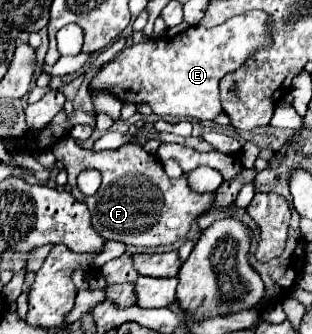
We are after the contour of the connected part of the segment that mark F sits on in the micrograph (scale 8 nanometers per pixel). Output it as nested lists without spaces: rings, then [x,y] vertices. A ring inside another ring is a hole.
[[[71,136],[59,140],[53,148],[57,160],[65,164],[71,194],[85,202],[91,210],[93,228],[105,238],[133,246],[165,246],[179,238],[185,238],[191,222],[213,204],[213,194],[197,194],[187,186],[187,178],[173,180],[165,174],[161,160],[155,154],[145,152],[141,146],[127,144],[119,150],[83,150]],[[85,168],[101,172],[103,182],[93,196],[85,196],[77,188],[77,176]]]

